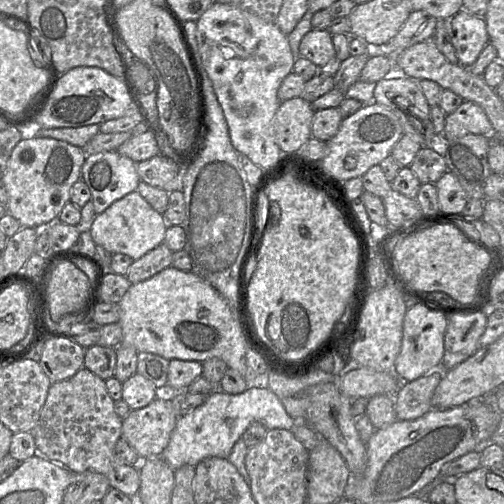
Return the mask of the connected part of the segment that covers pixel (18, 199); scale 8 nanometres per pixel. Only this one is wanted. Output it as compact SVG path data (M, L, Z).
M48 137L21 139L13 149L1 179L8 195L7 213L13 216L20 223L21 227L42 229L58 221L62 208L67 202L70 202L72 185L81 179L81 167L85 158L86 153L82 148L65 141Z

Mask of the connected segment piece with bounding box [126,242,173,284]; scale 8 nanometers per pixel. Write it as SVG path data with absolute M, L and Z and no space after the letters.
M163 242L129 266L126 278L131 284L145 281L172 265L173 251Z

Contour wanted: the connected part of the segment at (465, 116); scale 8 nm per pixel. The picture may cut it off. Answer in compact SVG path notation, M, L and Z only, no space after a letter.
M463 101L452 113L445 117L442 139L456 139L467 134L490 135L491 123L485 111L478 104Z

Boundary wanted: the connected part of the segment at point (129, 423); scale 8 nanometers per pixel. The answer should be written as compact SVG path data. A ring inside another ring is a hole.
M158 395L147 406L129 411L122 419L121 437L140 459L160 457L177 419L170 397Z

